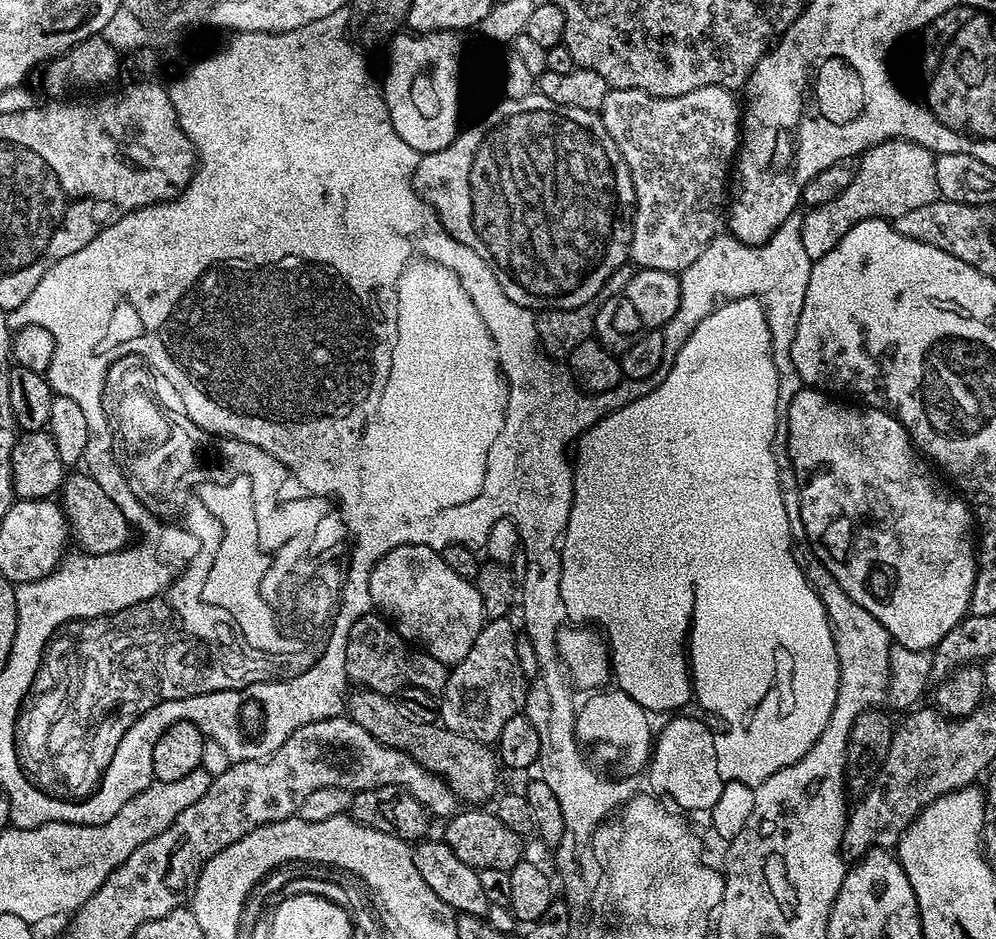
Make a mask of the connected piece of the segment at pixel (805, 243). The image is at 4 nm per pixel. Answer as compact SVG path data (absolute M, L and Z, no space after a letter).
M883 140L881 144L876 144L863 153L859 161L858 174L854 174L854 182L850 182L850 186L846 186L846 190L842 190L842 194L838 194L834 202L826 202L804 212L800 241L802 250L806 250L806 254L814 262L830 254L830 250L834 250L834 246L838 246L840 239L858 222L863 220L894 222L909 210L918 210L918 206L926 206L940 196L936 177L936 156L930 149L918 146L913 140Z

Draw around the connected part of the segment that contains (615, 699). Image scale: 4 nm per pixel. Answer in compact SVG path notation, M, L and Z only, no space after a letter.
M617 688L600 690L589 696L591 697L586 699L576 712L577 741L585 745L587 745L586 743L604 744L604 746L609 747L613 744L620 744L620 746L624 746L627 772L630 774L643 773L649 765L654 738L648 733L644 714L640 712L640 704Z

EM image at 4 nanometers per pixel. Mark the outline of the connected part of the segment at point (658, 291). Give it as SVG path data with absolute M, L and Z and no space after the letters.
M649 268L637 271L636 276L626 282L626 290L601 303L596 319L595 339L613 354L624 352L634 342L638 342L642 334L663 329L664 324L674 318L679 301L680 278L677 273Z

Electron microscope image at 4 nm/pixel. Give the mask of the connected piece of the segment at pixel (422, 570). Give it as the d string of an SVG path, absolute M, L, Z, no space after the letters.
M403 544L386 553L376 565L368 579L368 594L372 599L373 609L385 620L391 622L396 632L409 644L423 648L438 662L455 666L470 654L474 646L474 638L484 629L486 617L482 610L482 598L475 583L471 579L456 574L446 562L441 553L430 546Z

